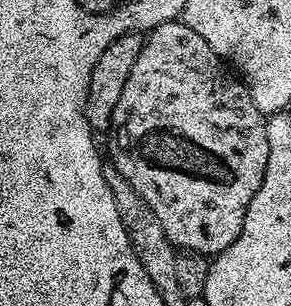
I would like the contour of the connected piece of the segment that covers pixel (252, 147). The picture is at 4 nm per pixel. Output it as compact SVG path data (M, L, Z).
M181 19L156 26L143 39L140 54L132 66L132 74L128 74L128 82L124 82L124 91L120 93L120 102L116 102L116 110L110 119L109 136L109 163L114 164L116 170L120 170L120 174L124 174L124 178L128 178L132 190L136 190L136 194L140 194L140 198L144 198L144 202L148 202L148 206L152 206L152 214L156 214L156 218L160 218L160 226L164 226L164 234L168 234L168 242L172 242L175 249L183 252L199 252L204 257L213 258L228 246L232 246L232 242L236 242L236 238L244 226L244 214L248 210L256 190L260 190L260 182L264 182L264 170L268 166L266 117L260 110L256 110L256 102L252 102L245 83L227 67L221 56L214 53L212 46L208 46L208 42L204 42L204 38L200 38L200 34L196 34L196 30L192 30L187 24L182 23Z

